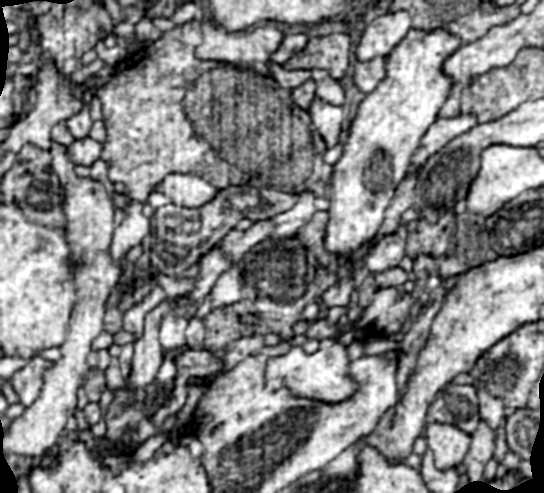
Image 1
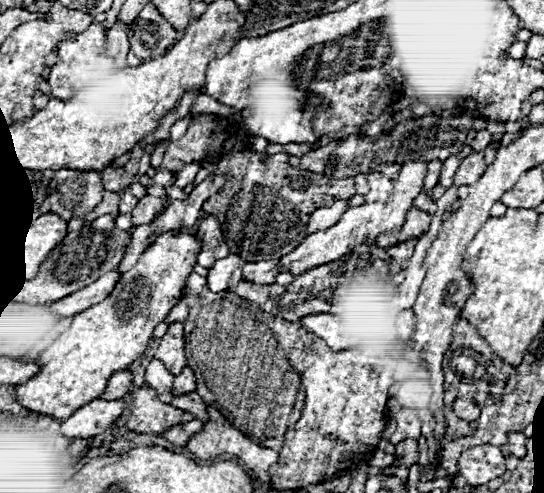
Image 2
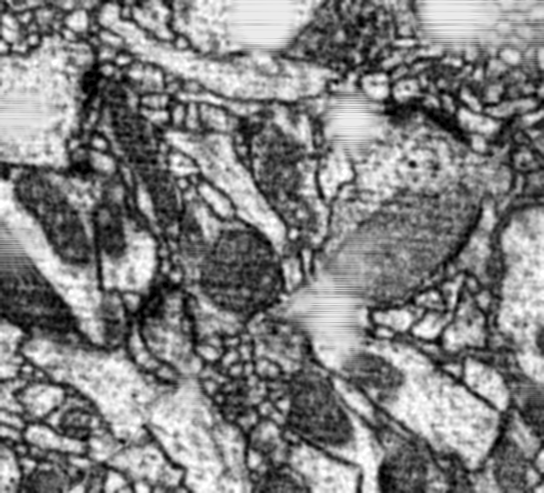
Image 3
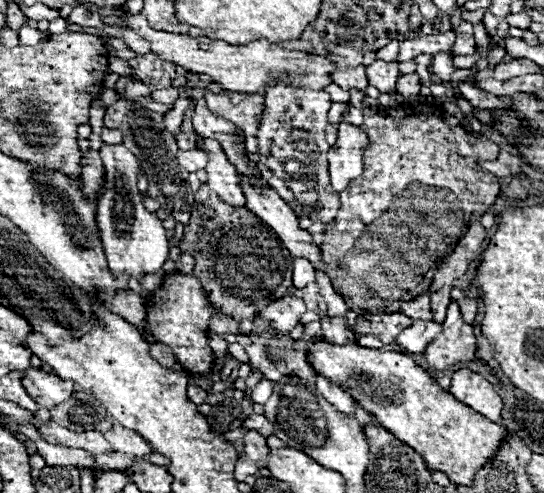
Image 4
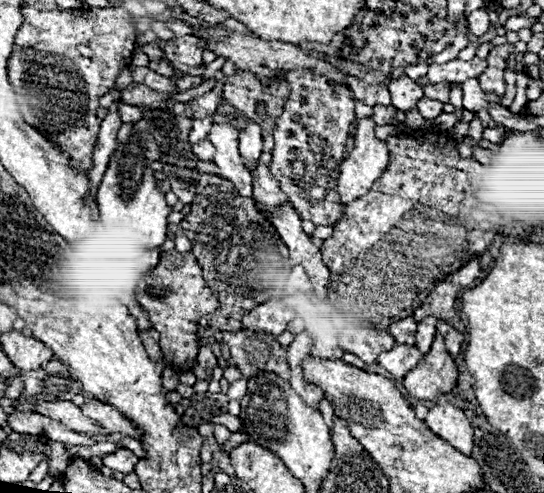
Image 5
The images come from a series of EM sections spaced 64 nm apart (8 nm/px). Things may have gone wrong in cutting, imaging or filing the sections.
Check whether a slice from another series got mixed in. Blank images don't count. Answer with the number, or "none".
none

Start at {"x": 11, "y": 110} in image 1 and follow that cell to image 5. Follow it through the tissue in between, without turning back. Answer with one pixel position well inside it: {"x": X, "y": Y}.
{"x": 478, "y": 21}

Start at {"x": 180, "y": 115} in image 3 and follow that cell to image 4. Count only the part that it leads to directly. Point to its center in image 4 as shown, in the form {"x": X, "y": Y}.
{"x": 185, "y": 140}

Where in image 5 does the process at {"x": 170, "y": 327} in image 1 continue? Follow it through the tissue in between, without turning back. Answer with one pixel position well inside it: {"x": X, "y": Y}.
{"x": 203, "y": 149}

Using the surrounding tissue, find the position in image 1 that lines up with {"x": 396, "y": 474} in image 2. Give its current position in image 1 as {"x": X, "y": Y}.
{"x": 78, "y": 70}

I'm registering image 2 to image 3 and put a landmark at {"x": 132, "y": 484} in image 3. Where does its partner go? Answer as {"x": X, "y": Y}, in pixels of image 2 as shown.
{"x": 61, "y": 51}

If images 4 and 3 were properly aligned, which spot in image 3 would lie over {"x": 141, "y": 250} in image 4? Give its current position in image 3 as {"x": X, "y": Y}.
{"x": 131, "y": 258}

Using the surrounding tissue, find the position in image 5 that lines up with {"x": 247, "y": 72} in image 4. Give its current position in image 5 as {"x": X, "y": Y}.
{"x": 274, "y": 70}

